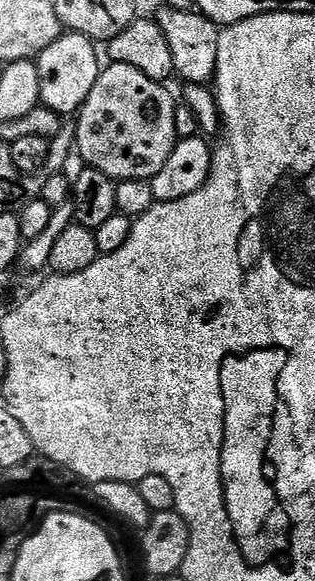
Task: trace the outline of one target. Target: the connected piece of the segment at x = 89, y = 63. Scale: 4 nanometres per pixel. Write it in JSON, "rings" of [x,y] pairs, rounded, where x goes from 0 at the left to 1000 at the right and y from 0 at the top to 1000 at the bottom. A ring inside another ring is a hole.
{"rings":[[[210,53],[184,69],[162,72],[149,86],[114,98],[111,108],[124,120],[124,155],[130,157],[130,179],[197,203],[229,201],[254,193],[276,162],[321,133],[327,108],[308,98],[311,77],[257,62],[248,55]]]}

